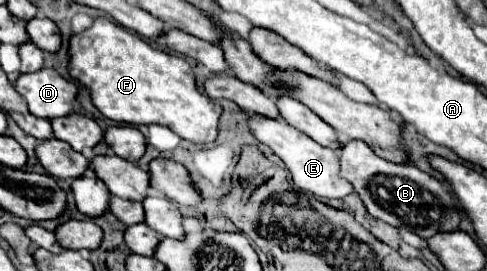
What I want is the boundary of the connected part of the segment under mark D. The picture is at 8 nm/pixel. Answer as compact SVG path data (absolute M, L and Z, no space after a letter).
M48 67L40 69L38 73L20 75L16 91L28 101L30 113L42 119L70 115L78 97L76 83L66 81L56 69Z

